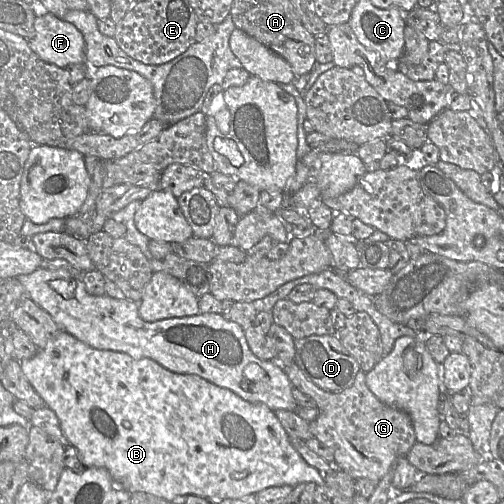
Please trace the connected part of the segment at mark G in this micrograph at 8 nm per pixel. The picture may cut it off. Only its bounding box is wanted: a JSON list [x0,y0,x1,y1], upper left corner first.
[283,363,416,483]

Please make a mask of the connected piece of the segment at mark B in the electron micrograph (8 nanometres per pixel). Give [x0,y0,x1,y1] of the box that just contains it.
[19,330,325,502]

